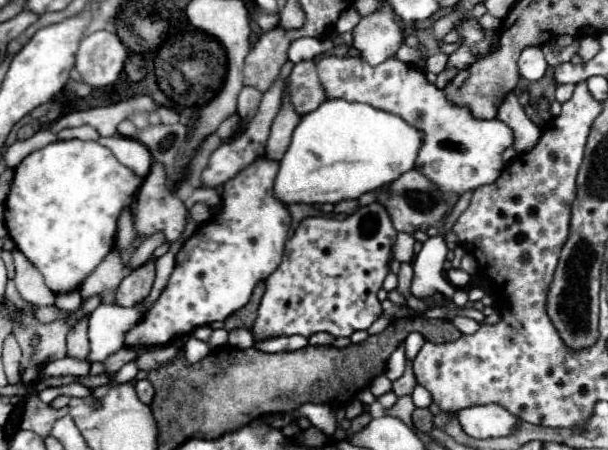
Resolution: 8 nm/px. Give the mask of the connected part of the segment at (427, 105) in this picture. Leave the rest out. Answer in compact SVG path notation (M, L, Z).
M326 56L326 58L318 60L318 76L320 76L320 82L322 82L328 98L344 98L350 102L370 104L374 108L396 114L396 116L404 118L410 126L422 130L424 132L424 144L418 152L416 168L424 176L428 176L444 194L450 194L448 200L456 200L458 196L454 196L454 194L462 194L466 190L476 190L478 186L494 182L498 178L498 174L502 172L502 152L508 146L512 146L512 142L514 142L512 130L506 124L502 124L498 118L476 120L466 108L450 104L446 100L444 92L438 90L434 84L430 84L418 68L404 64L398 58L388 58L386 62L382 62L378 66L370 66L362 58L354 58L354 56L344 56L344 58Z

